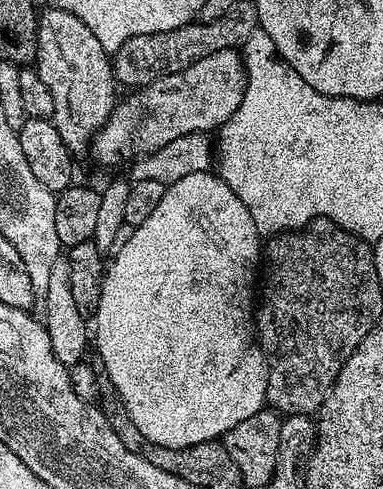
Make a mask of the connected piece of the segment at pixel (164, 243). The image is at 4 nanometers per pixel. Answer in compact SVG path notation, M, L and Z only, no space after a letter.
M212 171L199 173L198 175L185 175L182 179L178 179L178 183L167 186L164 190L164 194L162 195L162 199L158 202L158 208L146 218L146 223L136 226L134 235L127 240L126 245L115 250L114 256L111 258L110 264L107 266L104 274L104 282L102 283L102 299L98 299L98 311L94 318L94 349L97 349L97 351L100 352L101 362L99 361L99 364L102 366L102 371L110 379L110 383L114 383L114 387L118 391L118 395L122 399L122 403L126 407L126 411L134 423L134 427L138 427L138 431L142 431L142 435L150 443L158 443L162 447L170 447L171 449L181 449L182 447L190 447L191 445L197 445L198 443L215 441L223 438L224 434L232 428L237 427L238 423L242 422L242 419L247 419L250 415L255 415L259 413L260 409L265 408L268 400L268 360L264 357L263 349L260 348L258 334L254 324L254 301L252 305L252 292L254 292L255 289L257 292L258 289L256 268L258 268L259 265L261 268L262 235L258 231L258 227L254 223L254 219L250 215L250 211L246 207L246 203L242 203L242 199L238 199L238 195L234 191L230 191L228 184L226 184L220 176Z

